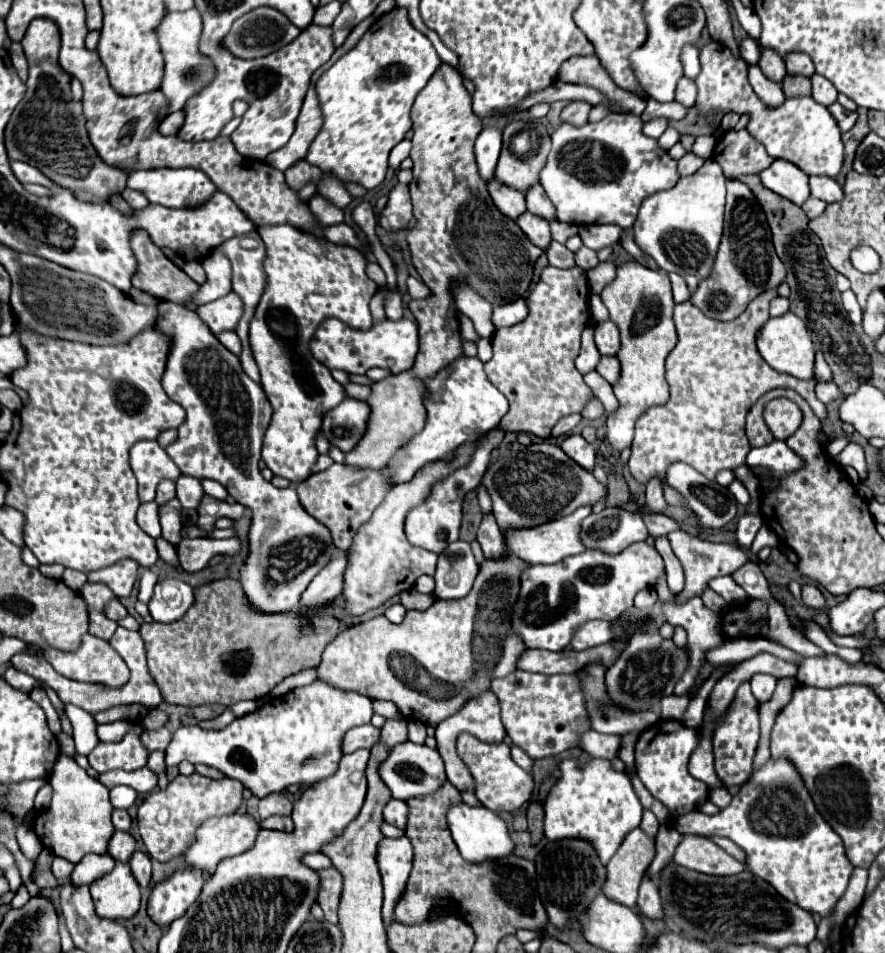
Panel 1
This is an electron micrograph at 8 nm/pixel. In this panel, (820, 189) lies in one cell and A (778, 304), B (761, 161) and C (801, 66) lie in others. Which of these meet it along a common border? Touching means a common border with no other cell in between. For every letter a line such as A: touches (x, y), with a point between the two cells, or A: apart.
A: apart
B: apart
C: apart

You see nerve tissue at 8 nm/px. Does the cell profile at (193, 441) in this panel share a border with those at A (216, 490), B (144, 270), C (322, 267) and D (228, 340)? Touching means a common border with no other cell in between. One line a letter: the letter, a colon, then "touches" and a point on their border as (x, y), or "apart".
A: touches (217, 482)
B: touches (172, 301)
C: touches (270, 417)
D: touches (224, 346)

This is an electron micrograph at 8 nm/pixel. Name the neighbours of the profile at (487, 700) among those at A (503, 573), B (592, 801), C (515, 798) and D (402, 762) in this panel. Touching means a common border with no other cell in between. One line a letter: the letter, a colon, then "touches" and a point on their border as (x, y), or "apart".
A: touches (461, 706)
B: apart
C: touches (462, 760)
D: touches (443, 762)

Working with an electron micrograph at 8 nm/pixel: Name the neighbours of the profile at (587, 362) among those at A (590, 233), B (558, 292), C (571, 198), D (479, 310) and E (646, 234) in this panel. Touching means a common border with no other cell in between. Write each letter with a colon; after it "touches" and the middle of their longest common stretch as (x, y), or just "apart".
A: apart
B: touches (580, 350)
C: apart
D: apart
E: apart

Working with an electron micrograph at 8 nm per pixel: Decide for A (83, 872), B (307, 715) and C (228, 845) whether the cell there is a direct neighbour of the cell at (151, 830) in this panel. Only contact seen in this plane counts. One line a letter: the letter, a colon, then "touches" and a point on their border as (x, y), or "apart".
A: apart
B: touches (236, 779)
C: touches (201, 823)

